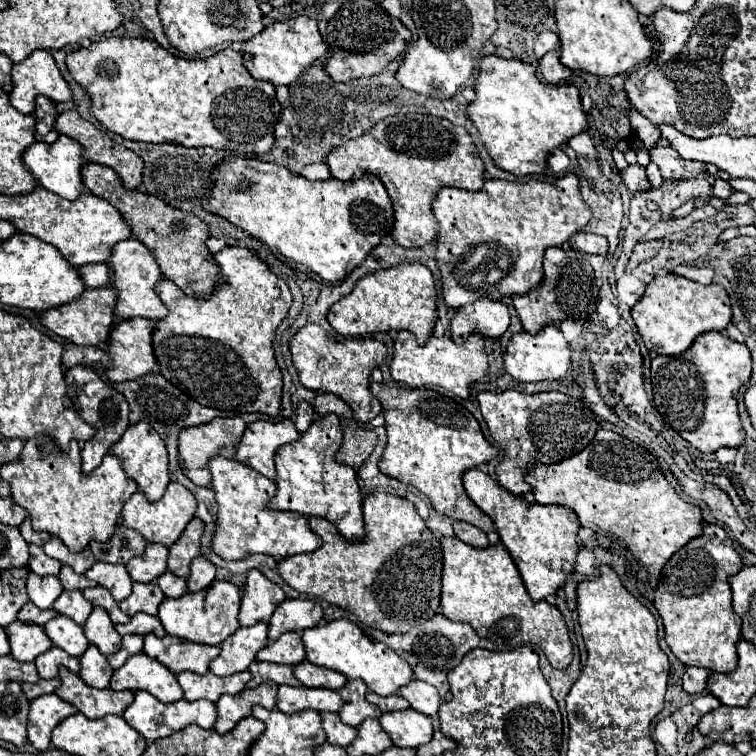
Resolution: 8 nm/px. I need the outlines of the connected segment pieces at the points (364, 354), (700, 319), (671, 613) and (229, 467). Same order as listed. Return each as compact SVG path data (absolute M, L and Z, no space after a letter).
M307 323L289 339L289 351L303 387L323 393L335 393L351 407L357 421L369 423L375 415L381 413L381 403L369 391L371 371L377 369L387 355L387 347L381 341L371 337L347 337L335 341L327 337L325 331L319 331L317 325Z
M665 275L655 277L645 287L645 295L631 309L631 317L649 351L681 355L691 347L699 333L723 331L731 323L731 305L727 293L717 283L701 285L681 275Z
M703 523L703 533L683 545L661 569L655 589L649 587L645 567L637 571L637 589L651 599L663 619L665 641L683 665L731 673L737 667L735 643L741 639L741 619L731 609L727 577L743 567L731 537L721 525Z
M211 457L209 471L211 471L211 489L215 491L215 499L219 505L217 527L211 541L211 549L221 559L237 561L253 553L265 553L275 559L283 559L297 553L311 553L321 547L319 535L315 535L307 527L307 519L303 515L267 509L267 501L275 493L275 483L271 479L227 457Z

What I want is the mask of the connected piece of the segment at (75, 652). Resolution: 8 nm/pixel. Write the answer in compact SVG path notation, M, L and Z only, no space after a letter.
M57 615L55 619L51 619L43 625L43 631L53 641L55 647L63 649L65 653L69 653L73 657L81 657L83 651L89 647L89 641L83 633L83 627L77 625L73 619Z

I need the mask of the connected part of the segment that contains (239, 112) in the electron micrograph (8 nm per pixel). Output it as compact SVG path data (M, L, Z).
M109 37L69 53L65 63L71 77L89 95L91 115L105 129L121 135L123 139L177 143L183 147L215 147L257 155L273 147L273 127L281 115L281 105L275 99L275 87L269 81L253 79L243 67L243 61L247 59L247 53L237 53L233 49L223 49L207 59L183 59L163 51L163 47L151 39Z

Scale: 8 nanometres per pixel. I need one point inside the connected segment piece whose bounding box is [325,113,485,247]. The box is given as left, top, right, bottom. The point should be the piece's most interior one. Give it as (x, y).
(413, 155)

